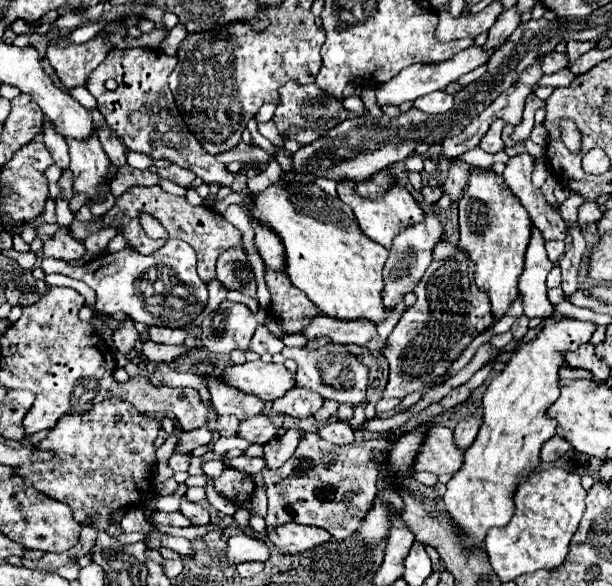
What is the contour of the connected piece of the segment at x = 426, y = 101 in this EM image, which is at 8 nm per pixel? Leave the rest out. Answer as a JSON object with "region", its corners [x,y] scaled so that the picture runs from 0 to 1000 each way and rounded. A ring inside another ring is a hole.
{"region":[[[712,157],[712,160],[699,160],[693,167],[683,167],[676,174],[676,181],[696,195],[725,195],[732,188],[739,188],[739,164],[729,157]]]}

